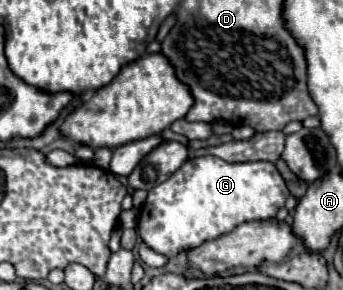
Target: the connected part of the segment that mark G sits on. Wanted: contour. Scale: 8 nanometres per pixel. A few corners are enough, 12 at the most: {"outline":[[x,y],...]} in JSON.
{"outline":[[184,162],[148,192],[140,238],[172,258],[290,192],[272,162]]}

